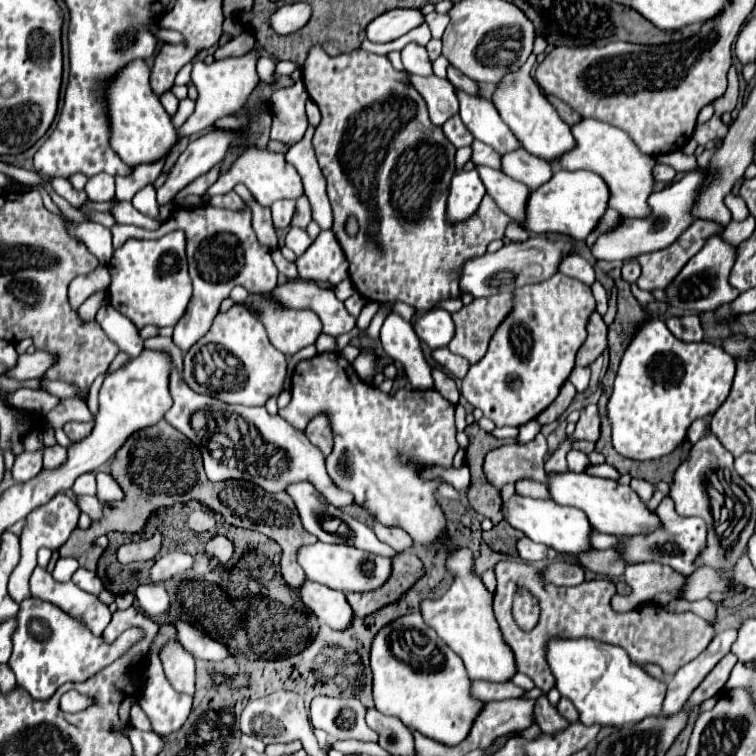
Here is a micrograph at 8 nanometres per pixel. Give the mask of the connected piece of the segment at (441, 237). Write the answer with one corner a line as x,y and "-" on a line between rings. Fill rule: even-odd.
312,47
310,53
308,53
308,59
306,59
306,65
302,69
302,79
304,79
304,85
306,85
306,91
310,95
310,99
318,105
320,113
322,113
322,121
318,125
318,131
312,139
312,145
314,145
314,151
316,151
316,159
318,159
318,165
326,177
326,183
328,183
328,197
330,197
330,203
332,203
332,209
334,209
334,233
336,237
340,237
340,245
344,245
344,253
348,253
348,261
350,261
350,279
354,283
354,287
360,291
362,297
370,299
370,301
376,301
376,303
390,303
390,301
402,301
402,303
408,303
416,309
416,317
410,321
412,325
416,325
418,317
424,315
426,311
434,309
436,303
440,301
446,301
446,299
458,299
460,297
460,289
456,285
456,277
448,277
448,269
456,269
456,265
462,265
468,257
474,257
474,255
480,255
480,253
486,253
486,247
490,241
494,239
502,239
504,237
504,229
506,225
510,223
510,217
504,215
496,203
492,201
490,195
486,195
478,207
478,211
464,219
464,221
458,221
458,223
448,223
446,221
446,203
448,203
448,185
450,185
450,179
454,177
454,171
456,171
456,163
454,163
454,155
456,155
456,147
446,139
444,131
436,125
432,125
430,117
428,117
428,109
426,109
426,101
424,97
414,89
414,85
408,81
408,73
406,71
396,71
390,61
384,57
384,55
374,55
370,51
364,51
364,49
358,49
358,51
352,51
352,53
344,53
344,55
328,55
322,47
-
354,217
358,221
358,233
356,235
348,235
346,231
346,223
348,219

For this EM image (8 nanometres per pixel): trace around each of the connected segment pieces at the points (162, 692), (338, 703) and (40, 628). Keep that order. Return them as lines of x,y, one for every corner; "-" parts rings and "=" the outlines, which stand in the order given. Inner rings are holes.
154,653
148,655
148,669
144,669
144,713
160,737
182,727
182,693
170,685
=
316,697
310,705
310,721
316,729
328,733
330,739
358,739
358,741
378,741
378,735
366,725
366,707
356,697
=
26,599
20,603
16,629
12,633
12,657
8,661
10,669
16,675
16,681
22,689
26,689
34,699
46,701
50,699
60,685
66,681
86,681
94,677
104,667
112,665
120,655
124,655
134,643
144,637
142,629
128,629
122,639
108,645
102,637
94,637
80,625
76,619
66,615
62,609
38,599
-
32,641
32,647
30,647

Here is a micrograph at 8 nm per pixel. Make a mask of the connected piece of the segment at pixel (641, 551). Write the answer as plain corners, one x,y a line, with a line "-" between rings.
664,497
664,501
660,503
660,507
656,509
656,515
662,521
662,529
658,529
656,533
648,535
648,537
630,537
630,539
624,539
626,549
624,549
622,557
628,563
658,561
662,565
674,567
682,575
692,575
696,571
696,559
706,549
706,525
704,525
704,521
698,519
698,517
680,517
674,511
674,505
672,505
670,497

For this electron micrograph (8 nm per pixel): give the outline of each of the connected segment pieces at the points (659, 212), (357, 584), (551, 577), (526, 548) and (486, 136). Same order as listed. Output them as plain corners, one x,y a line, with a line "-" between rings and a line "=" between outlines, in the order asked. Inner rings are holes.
704,169
686,173
682,179
674,181
672,185
668,185
662,191
654,191
652,197
648,199
652,205
652,217
646,219
624,219
618,229
614,229
612,233
600,235
596,245
592,247
592,255
596,259
604,259
604,261
628,261
628,259
636,259
642,253
652,253
652,251
660,251
670,247
680,233
688,227
684,225
684,221
688,221
688,205
692,205
692,195
696,195
696,189
700,185
704,177
=
316,543
300,549
298,553
300,567
304,569
310,581
322,583
330,589
344,591
344,593
368,593
380,589
392,575
392,561
386,557
374,557
372,553
364,553
360,549
352,549
350,545
330,545
330,543
=
554,563
544,571
544,579
554,585
560,585
560,587
574,587
584,581
584,571
578,565
=
522,537
518,541
518,553
520,553
520,559
524,561
554,561
556,559
556,557
550,557
552,551
546,545
528,541
528,537
=
458,91
458,97
460,117
468,131
474,135
474,139
486,143
502,157
522,147
520,141
516,141
514,133
508,129
508,125
504,125
500,113
490,101
486,101
484,97
466,95
462,91

